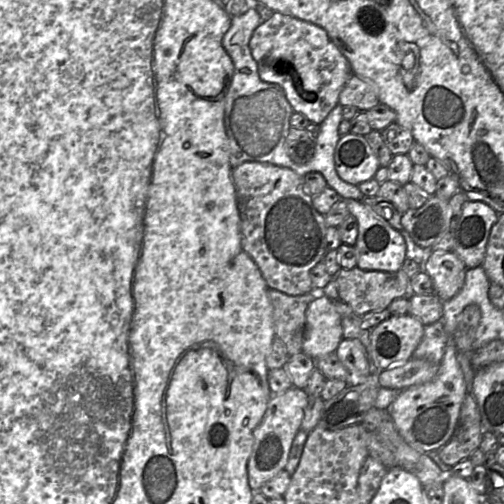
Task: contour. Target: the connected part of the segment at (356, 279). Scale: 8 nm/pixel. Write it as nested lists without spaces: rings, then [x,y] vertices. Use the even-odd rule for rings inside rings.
[[[357,266],[353,269],[344,269],[334,277],[337,283],[338,299],[346,303],[358,316],[369,312],[387,309],[390,303],[401,297],[410,298],[410,278],[400,270],[397,272],[364,271]]]

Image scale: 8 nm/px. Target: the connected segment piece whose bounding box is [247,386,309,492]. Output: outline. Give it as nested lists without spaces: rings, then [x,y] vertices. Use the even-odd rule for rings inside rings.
[[[294,386],[282,394],[272,395],[263,419],[254,430],[253,450],[247,465],[248,483],[254,492],[258,492],[286,466],[292,442],[301,429],[308,398],[304,389]]]

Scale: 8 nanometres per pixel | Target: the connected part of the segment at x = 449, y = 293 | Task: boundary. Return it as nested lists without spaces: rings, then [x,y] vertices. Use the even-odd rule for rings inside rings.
[[[429,252],[422,265],[433,283],[433,292],[441,300],[453,298],[463,287],[466,266],[453,252]]]

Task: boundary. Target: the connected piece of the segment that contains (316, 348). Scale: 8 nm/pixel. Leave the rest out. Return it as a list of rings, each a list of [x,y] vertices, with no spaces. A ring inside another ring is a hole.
[[[317,293],[306,310],[302,352],[312,359],[335,352],[343,339],[341,316],[334,301]]]

